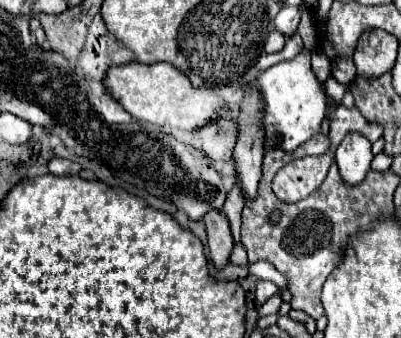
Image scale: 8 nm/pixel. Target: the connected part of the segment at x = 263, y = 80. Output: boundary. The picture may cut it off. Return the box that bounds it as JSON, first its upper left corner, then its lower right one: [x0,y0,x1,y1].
[255,50,331,152]

